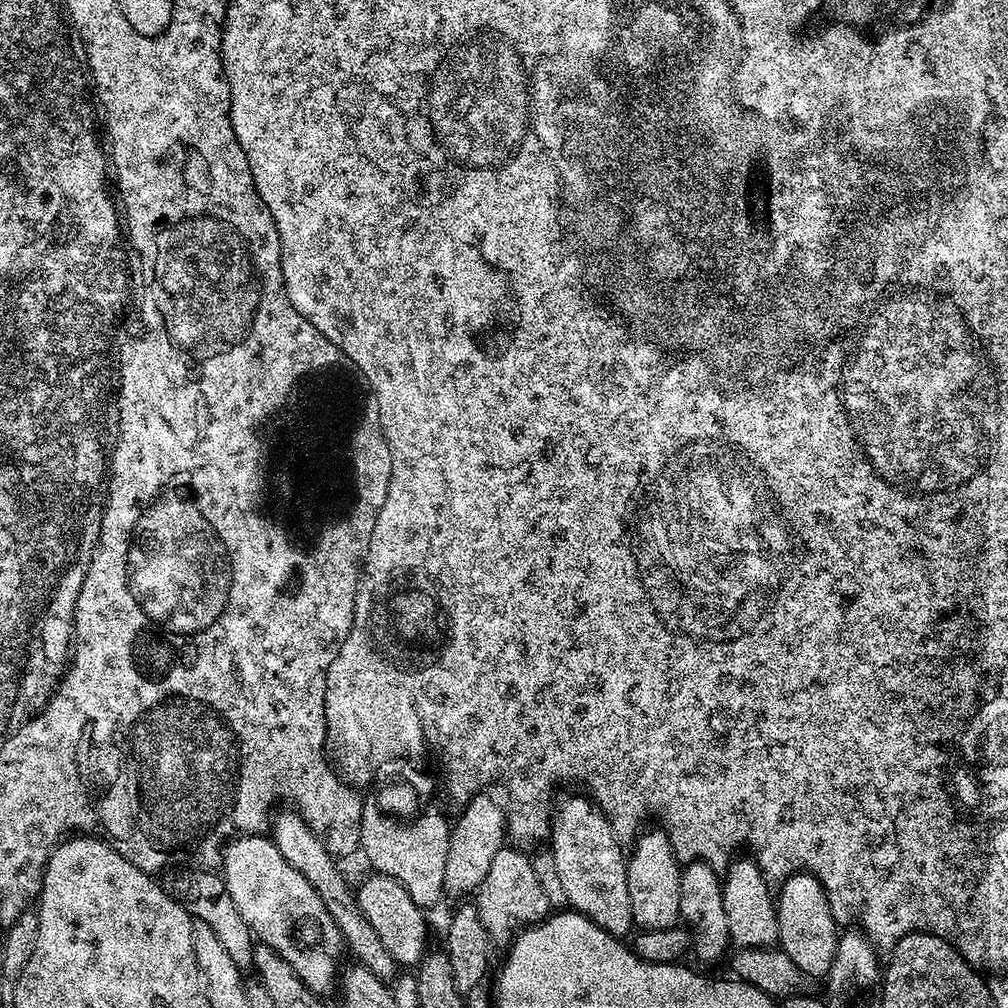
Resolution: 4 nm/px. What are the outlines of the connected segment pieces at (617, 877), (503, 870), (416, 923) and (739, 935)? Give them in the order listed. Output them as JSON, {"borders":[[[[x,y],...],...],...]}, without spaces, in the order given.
{"borders":[[[[587,795],[584,796],[568,796],[556,808],[556,813],[550,816],[550,851],[554,858],[554,866],[558,868],[558,879],[562,882],[562,886],[566,890],[566,898],[568,904],[571,905],[575,911],[580,912],[586,918],[590,918],[598,926],[602,926],[602,930],[606,930],[612,936],[619,936],[621,938],[627,937],[627,932],[631,933],[634,928],[634,921],[632,918],[632,911],[630,910],[630,892],[628,890],[628,865],[626,863],[626,852],[622,847],[621,841],[618,839],[616,832],[612,829],[612,823],[608,821],[607,816],[596,807],[595,803]]],[[[511,846],[500,848],[498,854],[494,854],[494,862],[490,862],[486,876],[482,878],[474,896],[474,903],[489,937],[497,941],[498,939],[507,941],[509,937],[527,928],[529,924],[537,924],[550,912],[548,899],[538,882],[538,874],[534,874],[531,859]]],[[[368,874],[356,892],[356,904],[360,915],[374,930],[378,942],[386,946],[397,965],[415,966],[420,963],[429,947],[428,924],[424,921],[426,912],[414,902],[414,898],[410,898],[410,894],[406,894],[406,890],[397,880],[389,876]]],[[[733,859],[722,876],[728,939],[736,948],[771,948],[780,939],[774,892],[755,859],[747,859]]]]}

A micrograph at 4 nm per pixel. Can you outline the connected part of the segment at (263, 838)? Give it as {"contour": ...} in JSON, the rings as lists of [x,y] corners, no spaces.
{"contour":[[[240,834],[235,838],[227,841],[226,847],[222,852],[222,860],[224,856],[224,869],[222,869],[222,875],[224,878],[224,885],[226,890],[230,894],[230,898],[234,900],[234,906],[238,908],[238,914],[242,914],[242,922],[246,922],[246,926],[252,929],[253,937],[259,943],[270,946],[276,951],[282,959],[286,962],[290,962],[290,966],[298,974],[298,978],[303,984],[312,989],[313,991],[320,992],[321,989],[326,987],[331,982],[331,976],[324,972],[324,955],[328,956],[340,956],[346,952],[346,941],[343,934],[340,932],[339,926],[334,922],[334,918],[328,912],[328,906],[324,900],[317,894],[316,889],[313,888],[310,882],[306,882],[306,878],[302,878],[302,874],[298,874],[298,870],[294,870],[294,866],[290,866],[290,862],[286,862],[286,858],[282,858],[282,854],[276,849],[275,844],[271,839],[264,834]]]}

